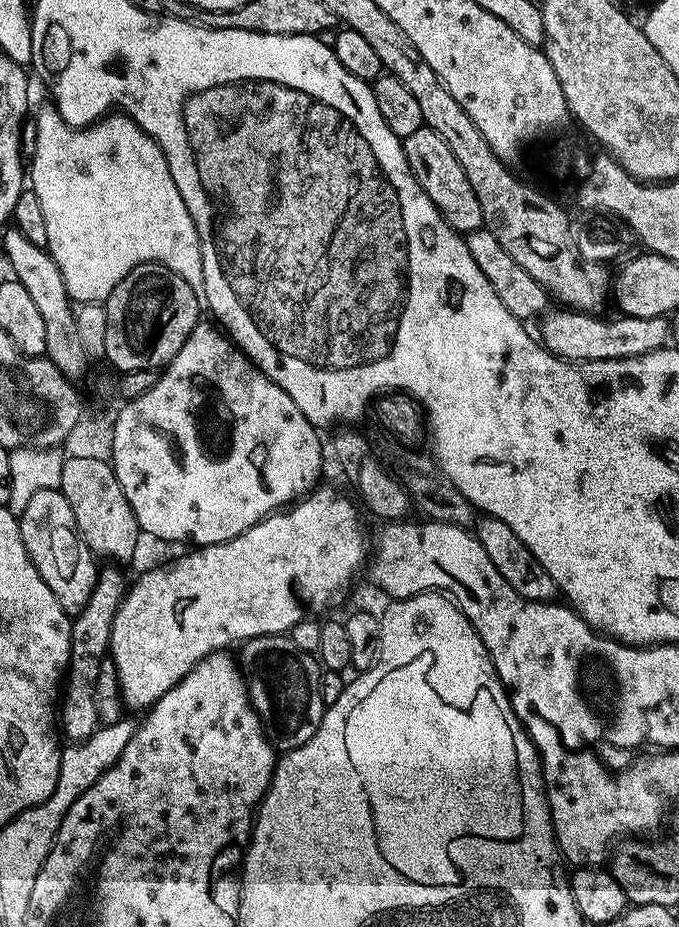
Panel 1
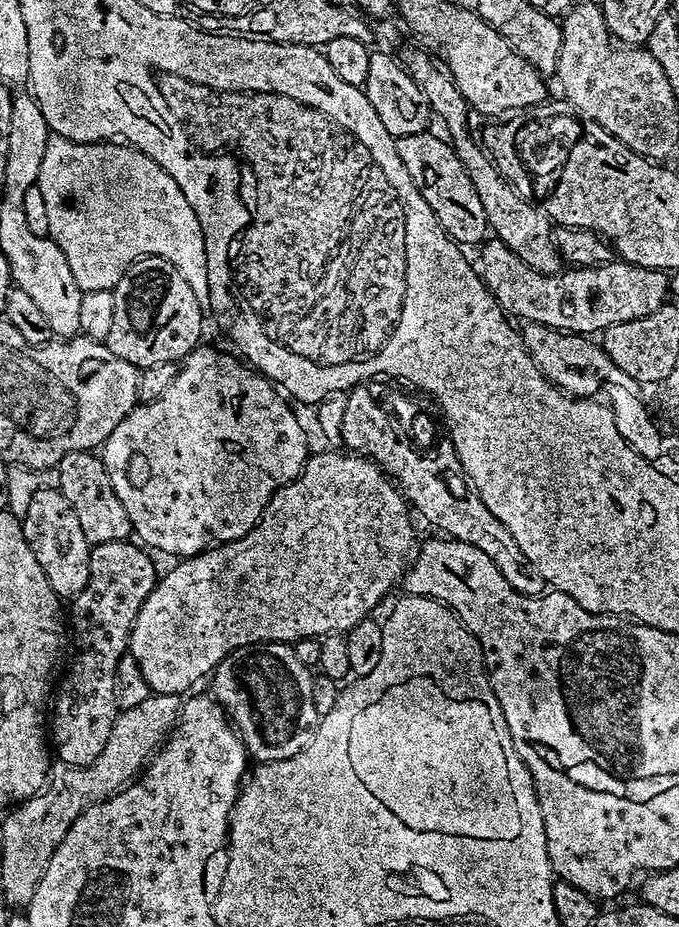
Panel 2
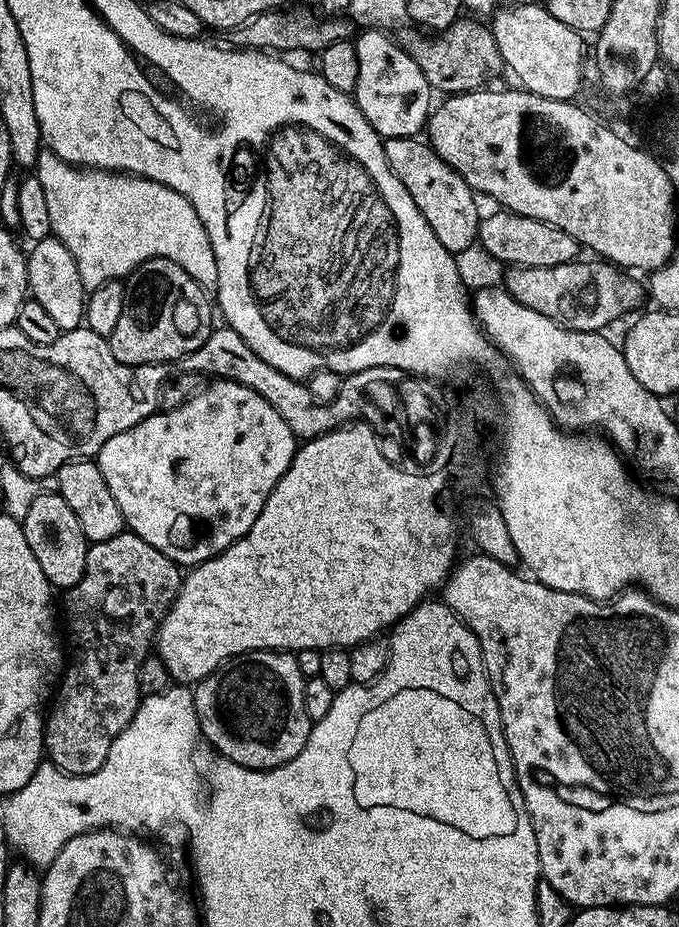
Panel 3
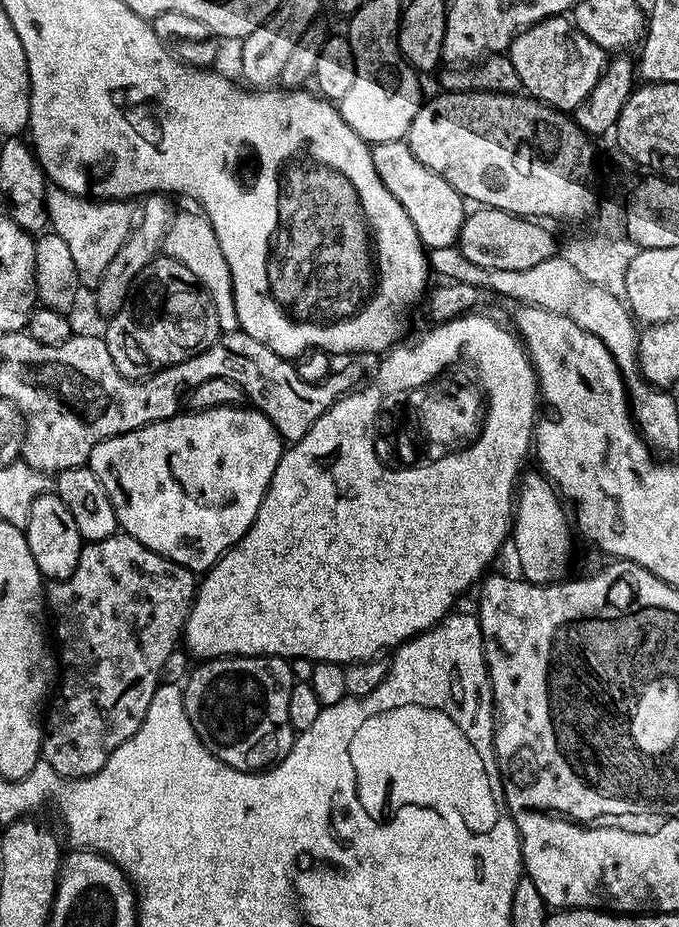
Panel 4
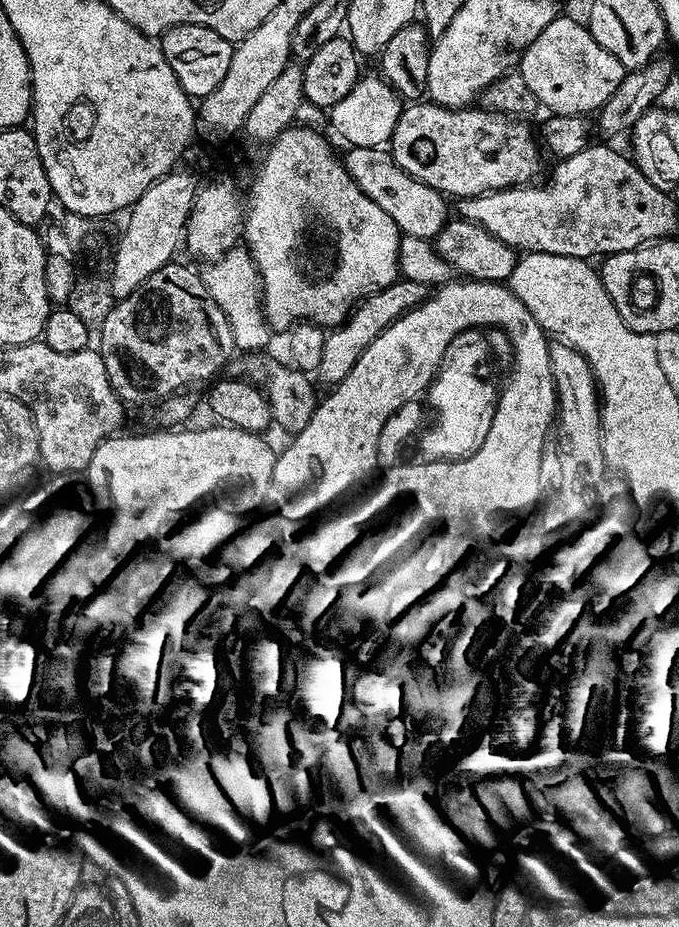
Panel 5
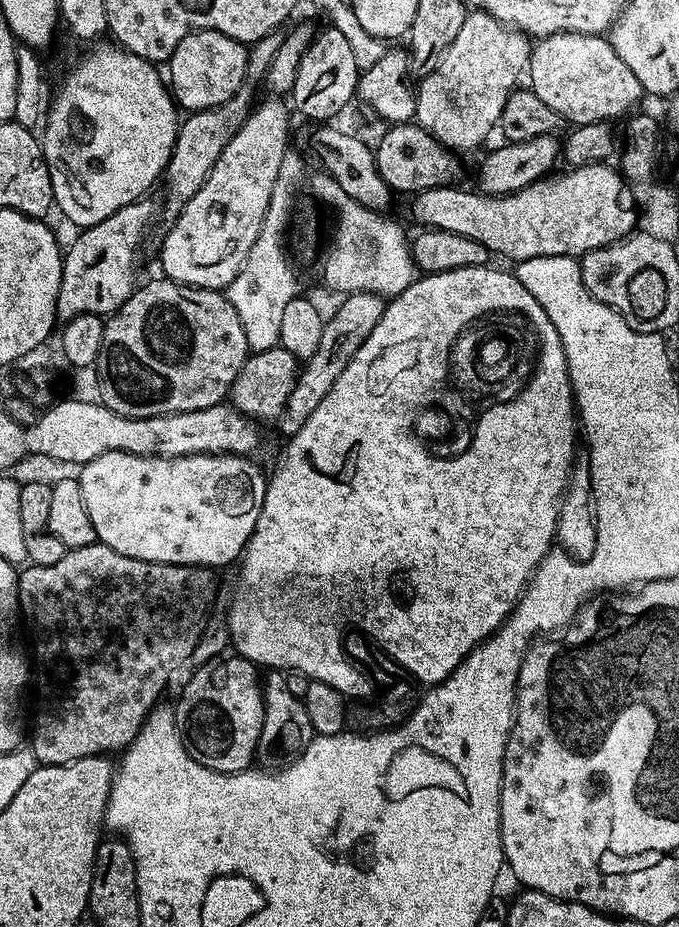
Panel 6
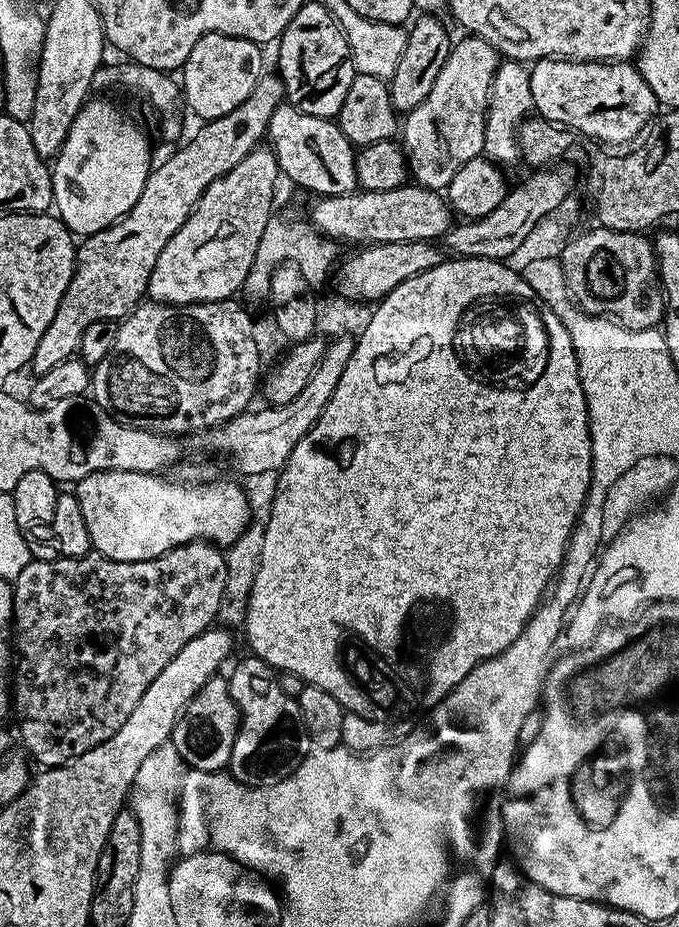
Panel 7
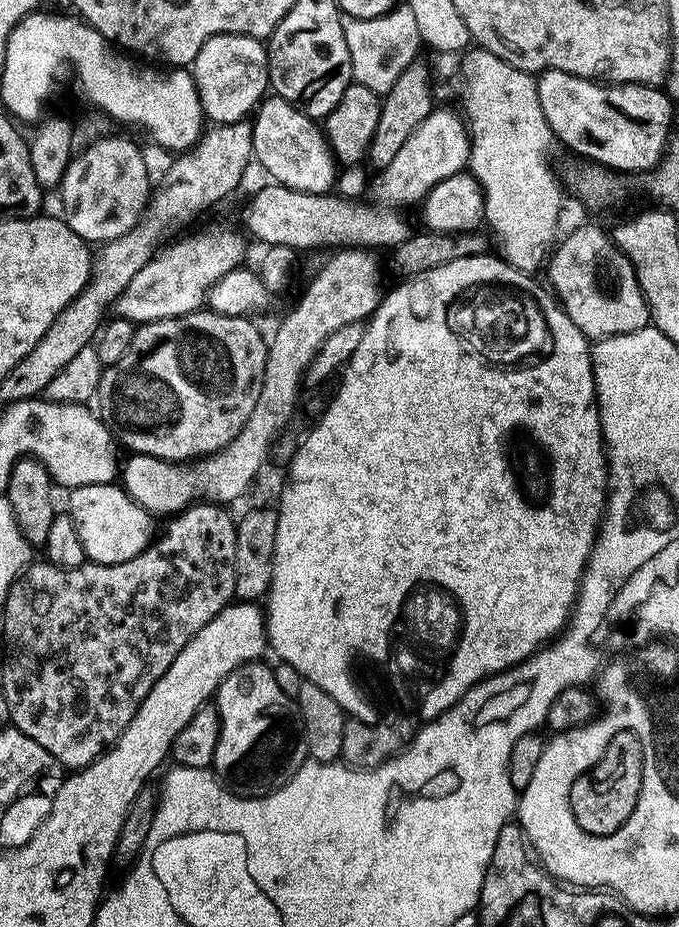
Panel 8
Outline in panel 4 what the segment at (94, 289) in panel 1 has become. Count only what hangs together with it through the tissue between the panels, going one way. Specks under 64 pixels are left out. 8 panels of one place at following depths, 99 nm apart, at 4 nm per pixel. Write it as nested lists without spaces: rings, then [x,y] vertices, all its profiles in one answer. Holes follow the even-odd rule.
[[[55,186],[49,187],[46,206],[51,231],[60,236],[70,249],[70,258],[74,258],[74,270],[78,270],[81,285],[88,290],[95,289],[106,266],[110,266],[110,258],[118,254],[118,250],[132,232],[134,212],[131,212],[129,205],[122,200],[97,200],[75,196]],[[177,211],[172,217],[172,225],[164,236],[163,255],[173,256],[200,283],[205,294],[212,299],[214,314],[218,318],[221,333],[235,332],[240,327],[238,310],[234,310],[234,290],[230,278],[230,266],[226,266],[226,258],[222,258],[222,246],[218,246],[218,238],[214,230],[208,225],[207,216],[199,211]]]

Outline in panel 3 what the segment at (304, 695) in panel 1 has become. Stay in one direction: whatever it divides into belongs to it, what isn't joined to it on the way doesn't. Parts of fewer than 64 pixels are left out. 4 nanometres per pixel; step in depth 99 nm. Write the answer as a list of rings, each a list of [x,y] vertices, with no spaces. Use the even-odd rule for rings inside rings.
[[[261,650],[229,656],[205,680],[195,685],[196,720],[200,723],[200,735],[220,755],[243,768],[263,770],[290,762],[290,758],[294,758],[294,754],[298,754],[298,750],[306,746],[314,723],[306,714],[305,679],[302,670],[298,670],[295,655],[287,650]],[[224,704],[236,711],[236,724],[240,728],[224,728]]]

